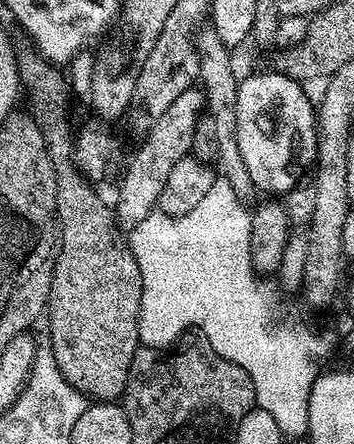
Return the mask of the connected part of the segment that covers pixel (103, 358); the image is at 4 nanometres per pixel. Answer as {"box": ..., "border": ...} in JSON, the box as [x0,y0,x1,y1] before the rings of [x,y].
{"box":[18,47,142,402],"border":[[[26,47],[18,53],[18,78],[22,80],[25,96],[30,96],[29,112],[42,128],[42,134],[56,171],[56,229],[60,240],[56,245],[52,287],[50,288],[50,342],[48,348],[53,353],[60,371],[70,384],[76,386],[87,398],[95,402],[117,402],[126,392],[126,380],[130,374],[130,364],[140,347],[138,340],[138,316],[142,298],[140,267],[132,255],[127,238],[116,226],[114,210],[98,198],[93,184],[87,181],[74,168],[74,142],[70,133],[70,121],[65,117],[70,105],[70,85],[65,72],[51,67],[33,48]]]}

